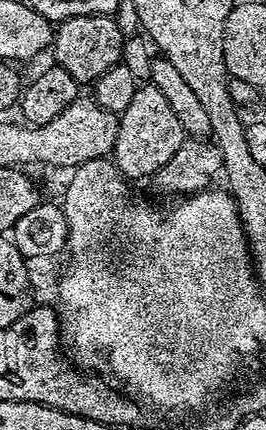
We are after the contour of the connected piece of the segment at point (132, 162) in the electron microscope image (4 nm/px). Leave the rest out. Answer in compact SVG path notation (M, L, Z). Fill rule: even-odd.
M151 83L138 84L131 103L119 113L119 124L115 135L115 147L111 160L117 166L117 172L130 182L136 183L140 177L152 178L175 151L186 141L183 123L179 123L178 116L167 103L163 91Z

